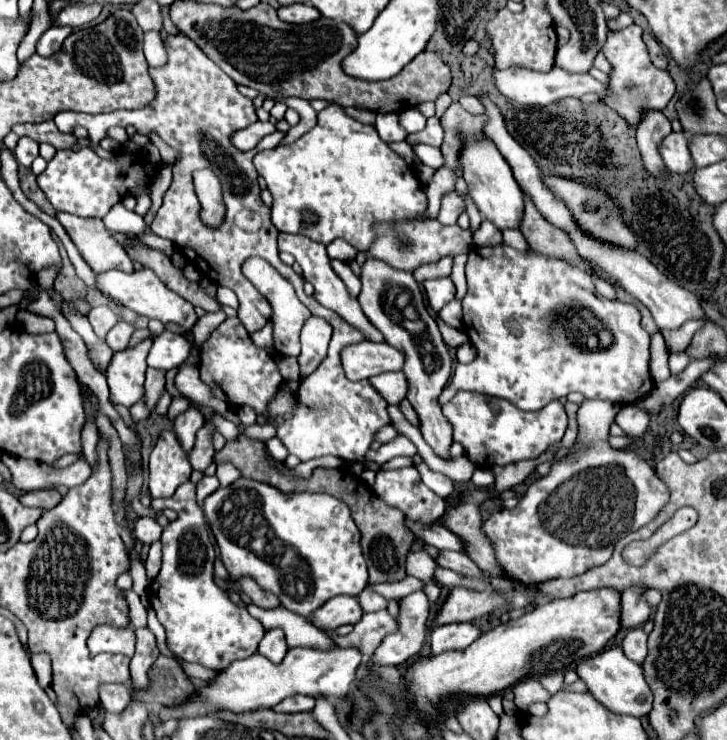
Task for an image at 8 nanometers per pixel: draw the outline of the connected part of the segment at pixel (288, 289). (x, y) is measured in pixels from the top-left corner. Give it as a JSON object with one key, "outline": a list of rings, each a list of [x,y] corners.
{"outline":[[[247,258],[247,262],[243,264],[243,274],[271,304],[271,310],[273,310],[271,322],[273,322],[273,330],[275,330],[275,350],[283,356],[299,356],[299,332],[303,328],[303,322],[309,318],[309,310],[305,310],[305,306],[299,302],[291,282],[283,280],[283,276],[277,274],[277,270],[269,262],[263,262],[263,258]]]}

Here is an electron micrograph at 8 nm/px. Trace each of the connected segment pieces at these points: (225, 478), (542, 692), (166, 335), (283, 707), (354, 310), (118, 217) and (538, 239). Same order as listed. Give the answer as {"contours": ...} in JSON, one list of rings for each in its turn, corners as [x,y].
{"contours":[[[[223,462],[223,466],[217,466],[217,478],[221,482],[221,486],[229,486],[231,482],[235,482],[239,478],[239,470],[235,470],[235,466],[231,466],[229,462]]],[[[527,678],[519,684],[513,686],[513,702],[519,710],[527,710],[529,704],[533,702],[547,702],[551,698],[551,694],[537,682],[537,678]]],[[[165,330],[161,336],[157,336],[153,340],[147,364],[151,368],[167,372],[171,368],[181,366],[187,360],[189,350],[191,350],[191,344],[189,344],[189,340],[185,336]]],[[[293,696],[293,698],[285,698],[283,702],[279,702],[279,706],[273,706],[275,712],[311,712],[315,706],[313,698],[307,696]]],[[[279,234],[279,252],[289,252],[289,254],[295,256],[297,264],[303,270],[305,280],[309,280],[313,284],[313,288],[315,288],[315,294],[313,296],[317,298],[319,304],[323,304],[323,306],[331,308],[333,312],[341,314],[341,318],[345,322],[349,322],[353,328],[357,328],[359,332],[363,332],[365,340],[369,340],[369,342],[385,342],[383,334],[379,334],[379,330],[375,330],[371,326],[371,322],[367,322],[367,316],[363,314],[363,310],[359,310],[359,300],[347,292],[347,288],[343,286],[343,282],[333,272],[333,268],[329,264],[329,256],[327,256],[323,244],[311,242],[311,238],[305,238],[301,234]]],[[[115,204],[107,216],[103,218],[105,226],[111,230],[111,232],[127,232],[127,234],[139,234],[139,232],[145,232],[145,222],[139,214],[135,212],[129,212],[125,210],[123,204]]],[[[525,194],[525,216],[519,224],[521,234],[525,236],[525,240],[529,242],[531,250],[539,252],[539,254],[549,254],[553,258],[561,258],[565,262],[571,262],[573,266],[589,272],[589,266],[585,262],[581,262],[581,258],[577,256],[575,246],[571,246],[571,240],[567,238],[567,234],[563,234],[563,230],[559,230],[557,226],[551,226],[543,214],[535,208],[535,204],[531,202],[531,198]]]]}

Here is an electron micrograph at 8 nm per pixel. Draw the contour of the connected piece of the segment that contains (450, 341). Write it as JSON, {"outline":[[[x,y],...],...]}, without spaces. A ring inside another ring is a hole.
{"outline":[[[437,318],[437,324],[439,324],[439,330],[441,330],[443,340],[447,342],[447,346],[457,348],[457,346],[463,346],[463,344],[467,344],[467,342],[469,342],[469,338],[467,338],[467,334],[465,334],[465,332],[461,332],[461,330],[455,330],[455,328],[447,326],[447,324],[445,324],[445,322],[441,322],[439,318]]]}

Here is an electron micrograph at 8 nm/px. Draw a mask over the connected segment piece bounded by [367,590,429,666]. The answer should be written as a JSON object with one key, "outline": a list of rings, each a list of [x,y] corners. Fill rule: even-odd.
{"outline":[[[417,590],[399,600],[397,632],[387,634],[367,666],[401,666],[413,658],[425,640],[425,624],[429,618],[429,598]]]}

